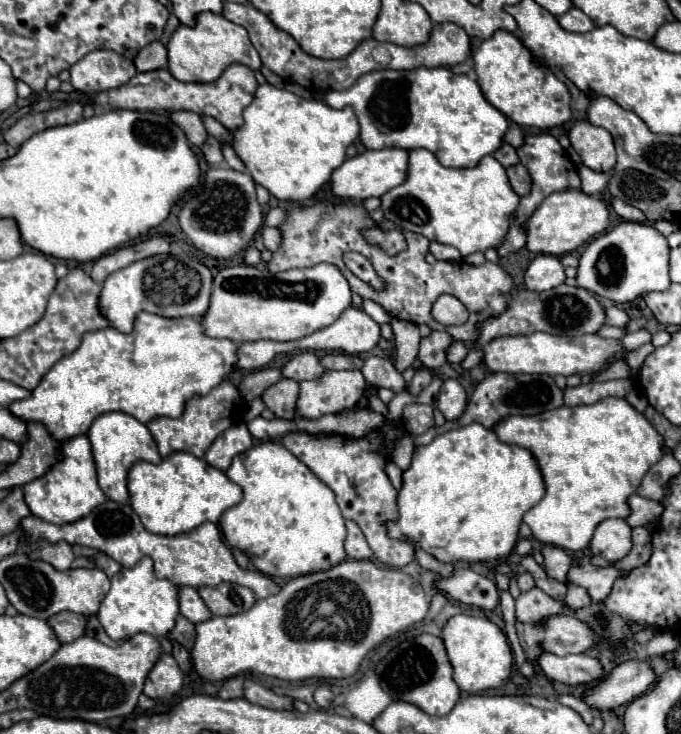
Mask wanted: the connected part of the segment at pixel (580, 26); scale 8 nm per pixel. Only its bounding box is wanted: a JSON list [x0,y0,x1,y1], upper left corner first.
[558,7,594,33]

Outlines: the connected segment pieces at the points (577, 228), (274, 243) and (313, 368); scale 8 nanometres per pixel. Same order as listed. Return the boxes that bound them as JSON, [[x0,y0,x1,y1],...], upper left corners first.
[[526,189,610,255],[262,227,282,251],[282,351,324,381]]

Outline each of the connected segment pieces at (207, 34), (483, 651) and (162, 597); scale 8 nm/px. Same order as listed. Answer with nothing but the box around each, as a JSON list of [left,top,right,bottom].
[[168,13,262,83],[442,615,514,693],[98,557,180,639]]

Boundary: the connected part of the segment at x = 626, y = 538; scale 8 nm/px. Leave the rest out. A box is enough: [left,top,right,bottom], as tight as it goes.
[590,519,632,563]

